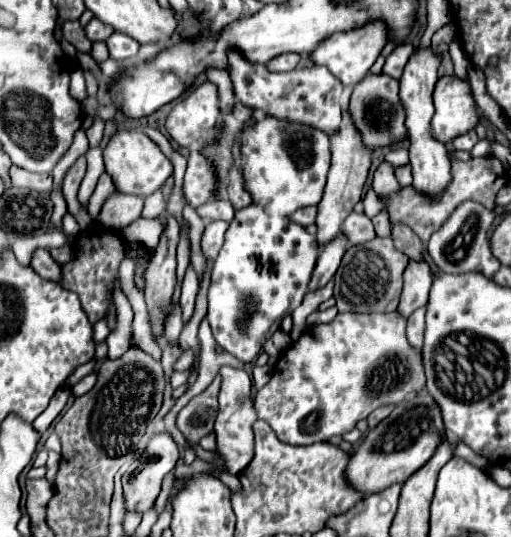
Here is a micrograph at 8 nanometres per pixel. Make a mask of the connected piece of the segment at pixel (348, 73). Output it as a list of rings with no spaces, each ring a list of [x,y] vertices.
[[[375,21],[375,23],[367,23],[361,29],[353,29],[349,33],[335,33],[333,37],[325,39],[311,55],[309,59],[313,61],[313,65],[323,65],[327,67],[343,85],[355,85],[359,83],[367,73],[369,67],[375,63],[375,59],[379,57],[383,45],[387,43],[387,33],[385,33],[385,25]]]

